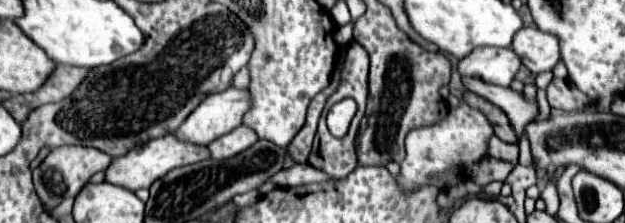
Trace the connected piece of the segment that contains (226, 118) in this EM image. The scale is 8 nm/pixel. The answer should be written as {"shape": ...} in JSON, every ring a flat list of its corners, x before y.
{"shape":[[230,86,224,92,208,94,200,106,182,122,182,126,174,130,174,136,182,142,206,146,240,126,248,108,248,90,236,90]]}

